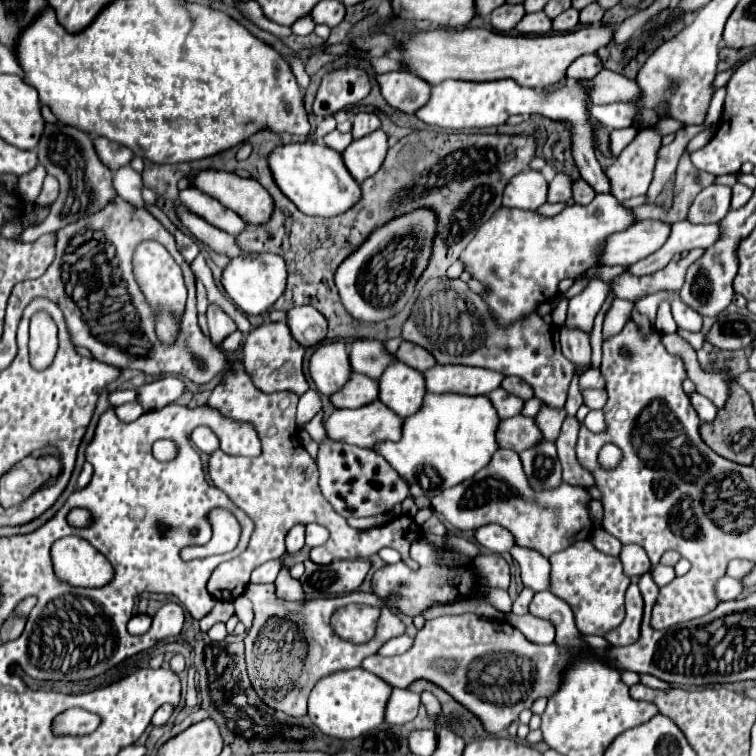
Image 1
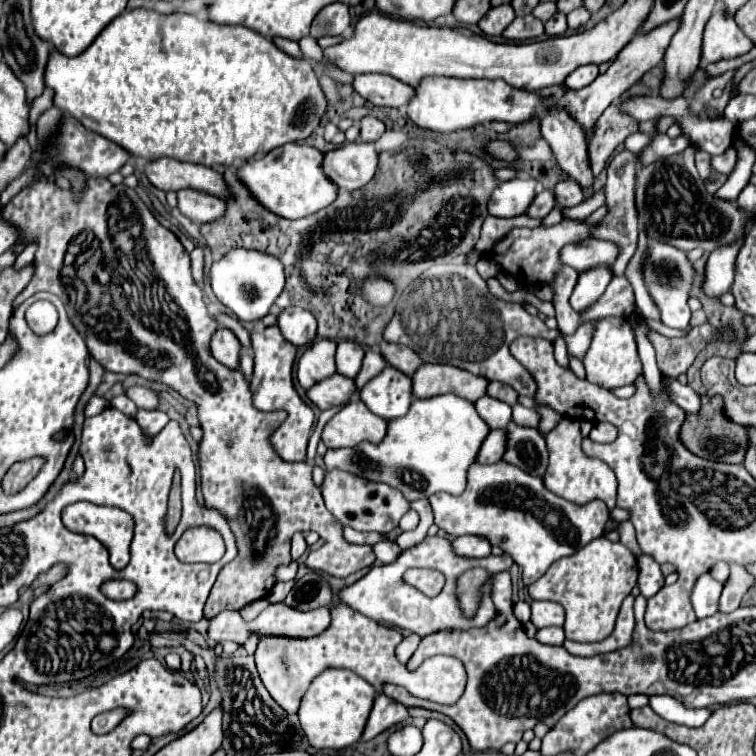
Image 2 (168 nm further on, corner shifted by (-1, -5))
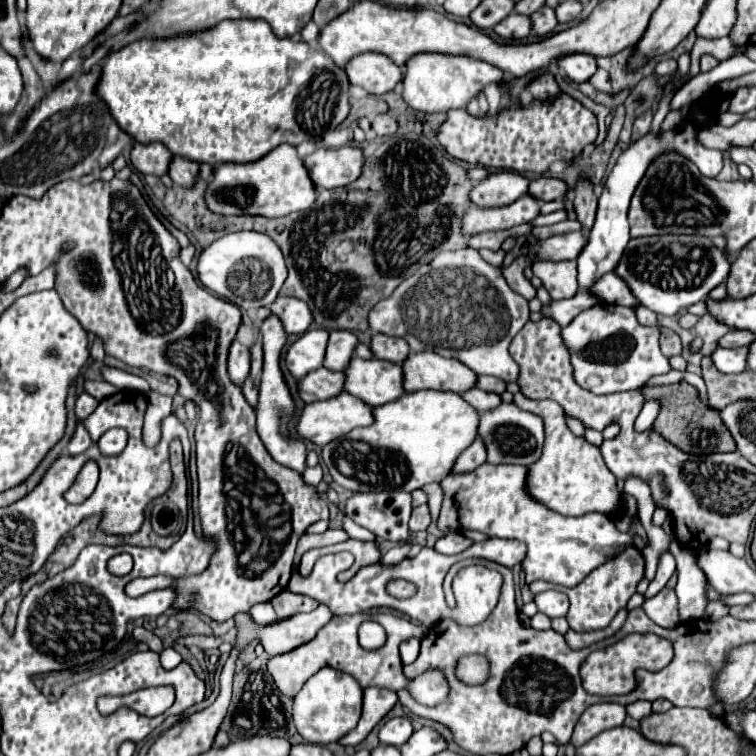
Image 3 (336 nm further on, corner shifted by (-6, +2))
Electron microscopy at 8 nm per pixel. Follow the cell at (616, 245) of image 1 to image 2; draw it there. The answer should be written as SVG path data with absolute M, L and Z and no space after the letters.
M587 238L577 244L567 244L561 250L561 264L575 268L577 272L585 272L585 268L593 268L597 264L613 264L619 254L619 248L613 242Z

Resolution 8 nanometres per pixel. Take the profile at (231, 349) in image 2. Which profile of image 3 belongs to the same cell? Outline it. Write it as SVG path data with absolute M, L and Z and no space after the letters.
M234 339L228 353L228 375L236 385L242 385L248 373L250 373L250 351L242 343L238 343L238 339Z

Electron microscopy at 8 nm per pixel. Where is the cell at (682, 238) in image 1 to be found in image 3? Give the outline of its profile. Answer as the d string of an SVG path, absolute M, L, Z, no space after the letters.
M578 291L574 297L570 299L562 299L562 301L552 301L550 307L542 307L542 313L546 317L552 317L554 321L558 321L562 327L568 325L578 313L594 307L594 305L600 305L602 299L598 299L596 295L592 293L586 293L586 291Z

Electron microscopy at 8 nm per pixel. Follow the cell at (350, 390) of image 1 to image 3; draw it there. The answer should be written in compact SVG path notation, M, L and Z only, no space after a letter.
M320 367L320 369L308 373L306 377L302 377L298 381L298 389L300 389L300 397L306 403L336 397L338 393L344 391L344 373Z

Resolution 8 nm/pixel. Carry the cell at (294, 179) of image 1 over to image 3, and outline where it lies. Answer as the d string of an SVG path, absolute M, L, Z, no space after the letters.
M280 145L270 151L262 161L254 165L218 165L214 169L214 181L206 191L206 203L210 211L222 215L264 215L286 217L294 211L310 209L316 201L316 185L306 173L296 147Z

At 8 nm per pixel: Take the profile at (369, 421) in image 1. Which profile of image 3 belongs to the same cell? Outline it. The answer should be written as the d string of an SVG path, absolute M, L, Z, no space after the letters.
M342 391L338 397L306 405L304 411L298 417L298 435L304 437L304 439L314 441L316 445L326 445L326 443L330 443L330 441L346 435L350 429L372 425L374 423L372 411L374 409L368 407L364 401L358 401L358 397Z

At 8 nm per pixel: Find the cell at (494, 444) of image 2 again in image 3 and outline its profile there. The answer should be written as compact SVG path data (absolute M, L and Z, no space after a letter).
M478 437L456 461L454 465L454 471L456 473L466 473L466 471L472 471L476 469L478 465L482 465L486 461L486 445L482 445L482 439Z

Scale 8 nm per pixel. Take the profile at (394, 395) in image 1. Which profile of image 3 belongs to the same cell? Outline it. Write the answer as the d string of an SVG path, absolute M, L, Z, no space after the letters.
M354 357L346 369L346 391L356 395L358 399L366 401L368 405L372 407L378 407L378 405L384 405L384 403L390 403L390 401L396 401L398 397L404 395L404 389L402 389L402 367L400 365L394 365L390 361L378 361L378 359L360 359L360 357Z

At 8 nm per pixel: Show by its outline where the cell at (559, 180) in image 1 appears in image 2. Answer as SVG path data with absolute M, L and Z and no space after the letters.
M543 190L541 194L537 194L533 198L533 204L529 204L527 216L529 218L545 218L551 210L553 210L555 202L553 202L553 192L551 190Z

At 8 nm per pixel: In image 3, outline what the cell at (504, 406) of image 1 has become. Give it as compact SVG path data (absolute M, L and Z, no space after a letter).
M470 389L462 395L478 413L484 413L486 409L496 409L502 403L502 397L496 393L488 393L488 391L480 391L480 389Z

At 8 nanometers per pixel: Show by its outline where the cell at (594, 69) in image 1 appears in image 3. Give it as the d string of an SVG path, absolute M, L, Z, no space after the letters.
M576 53L576 55L566 55L562 59L558 59L558 67L574 81L574 83L584 83L588 81L598 65L596 65L596 59L592 55L582 55L582 53Z

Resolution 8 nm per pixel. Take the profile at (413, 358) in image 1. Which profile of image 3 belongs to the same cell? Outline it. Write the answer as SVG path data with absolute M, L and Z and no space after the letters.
M380 333L372 337L370 349L376 359L384 359L384 361L400 363L400 365L410 355L410 347L406 345L406 341L402 341L400 337L390 337L390 335L380 335Z

